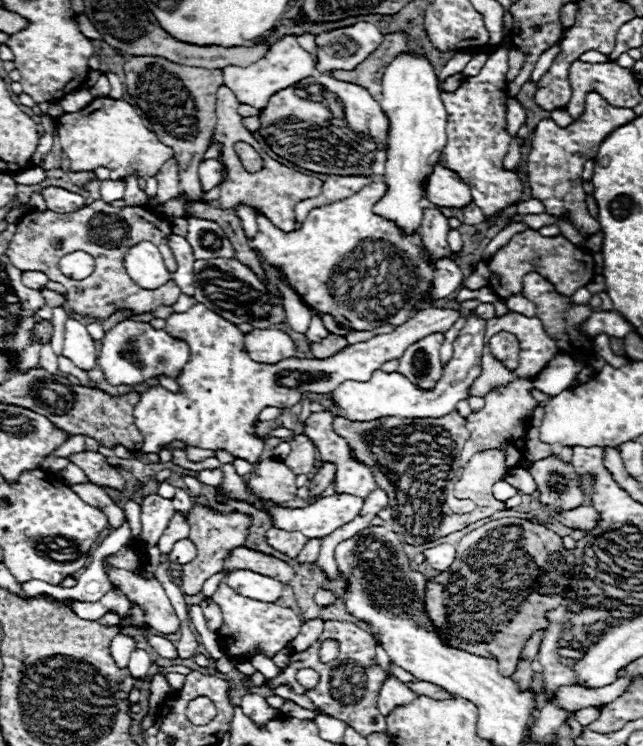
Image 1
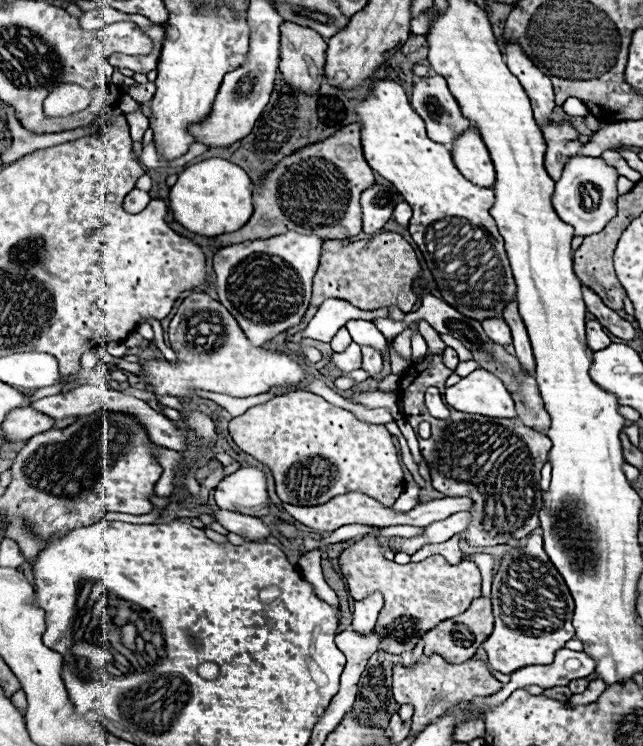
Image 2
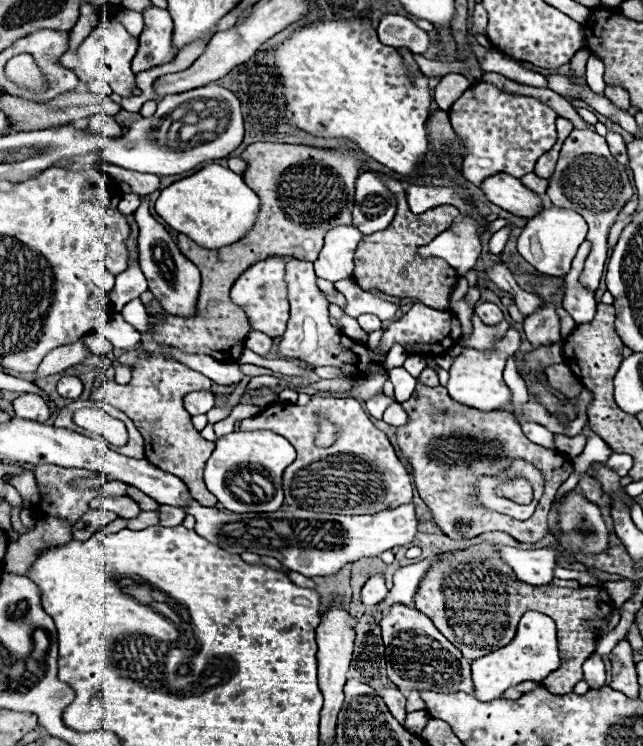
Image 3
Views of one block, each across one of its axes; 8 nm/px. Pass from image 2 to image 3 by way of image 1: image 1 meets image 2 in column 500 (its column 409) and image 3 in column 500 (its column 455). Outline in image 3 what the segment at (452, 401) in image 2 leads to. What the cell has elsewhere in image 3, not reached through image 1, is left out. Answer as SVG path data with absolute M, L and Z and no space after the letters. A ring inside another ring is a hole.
M510 328L508 334L498 342L494 352L478 352L472 348L464 348L460 356L454 358L452 368L450 368L450 380L446 384L448 394L452 400L476 408L480 412L494 412L494 410L502 410L506 404L510 404L512 396L510 396L510 388L504 384L502 380L502 370L506 366L506 358L510 354L514 354L520 346L520 334Z

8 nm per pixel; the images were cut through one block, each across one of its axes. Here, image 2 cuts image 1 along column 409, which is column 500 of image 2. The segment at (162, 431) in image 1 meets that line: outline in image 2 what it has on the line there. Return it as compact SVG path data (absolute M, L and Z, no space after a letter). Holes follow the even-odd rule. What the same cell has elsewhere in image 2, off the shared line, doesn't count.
M484 320L482 322L482 328L484 332L488 334L488 338L494 342L494 344L500 344L500 346L510 346L512 344L512 336L510 336L510 328L504 320Z

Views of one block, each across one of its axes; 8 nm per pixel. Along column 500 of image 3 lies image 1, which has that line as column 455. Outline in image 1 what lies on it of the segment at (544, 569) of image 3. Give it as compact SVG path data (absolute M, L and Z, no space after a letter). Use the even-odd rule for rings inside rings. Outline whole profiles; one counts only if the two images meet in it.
M442 544L442 546L436 546L436 548L424 550L424 554L426 554L428 564L438 572L448 570L450 564L454 562L454 558L456 558L456 550L454 550L452 544Z

